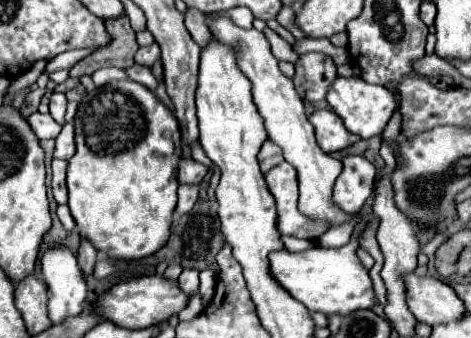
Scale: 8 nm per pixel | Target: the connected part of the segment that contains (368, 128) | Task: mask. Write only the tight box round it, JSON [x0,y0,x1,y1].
[326,77,398,139]

